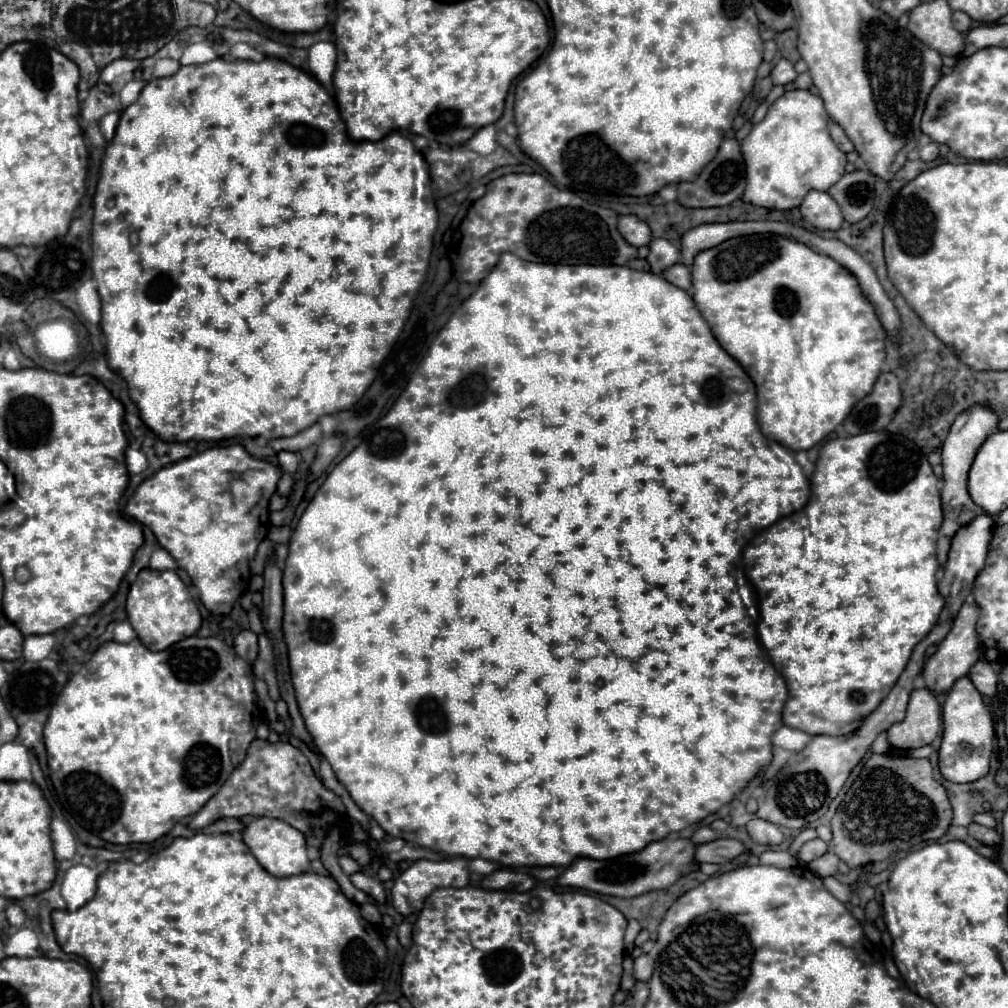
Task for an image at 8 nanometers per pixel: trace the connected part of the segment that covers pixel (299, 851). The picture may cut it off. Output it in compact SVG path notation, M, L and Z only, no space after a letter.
M272 817L254 819L242 831L242 841L248 845L250 853L256 857L256 861L274 877L290 877L290 875L298 875L298 873L304 873L310 869L304 835L300 835L300 831L296 831L292 825L288 825L280 819L272 819Z

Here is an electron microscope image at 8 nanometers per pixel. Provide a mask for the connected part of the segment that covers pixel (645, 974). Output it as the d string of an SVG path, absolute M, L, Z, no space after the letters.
M642 953L634 961L634 979L636 981L648 981L652 977L652 971L654 971L654 959L650 955Z

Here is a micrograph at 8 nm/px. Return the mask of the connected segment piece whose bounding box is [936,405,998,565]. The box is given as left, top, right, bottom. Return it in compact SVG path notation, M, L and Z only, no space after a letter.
M970 407L968 411L960 413L958 419L954 421L952 429L950 429L950 435L946 437L941 449L943 475L941 477L943 481L942 487L942 509L943 509L943 522L940 527L940 537L938 537L938 545L936 545L936 555L938 555L938 561L940 565L946 563L946 555L948 555L948 549L950 549L950 541L954 537L954 533L962 527L962 525L968 525L974 517L982 515L984 509L980 505L976 505L970 495L968 495L968 471L972 467L972 461L976 457L976 451L978 447L984 443L984 439L994 433L998 429L998 417L986 409L986 407Z

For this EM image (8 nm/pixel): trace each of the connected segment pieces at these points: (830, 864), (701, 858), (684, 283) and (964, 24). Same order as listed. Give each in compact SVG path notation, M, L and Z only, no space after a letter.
M826 853L826 855L822 855L820 859L814 859L812 863L808 863L808 869L812 869L816 875L820 875L820 877L830 877L830 875L834 875L838 869L838 861L840 859L836 859L836 855L832 855L832 853Z
M716 839L712 843L704 843L696 847L694 859L696 863L718 863L724 865L744 853L744 845L736 839Z
M672 265L668 267L664 273L662 273L664 279L668 279L672 285L684 289L684 291L690 291L692 287L692 281L690 281L690 269L686 265Z
M954 11L952 23L954 23L954 27L956 27L960 33L966 33L966 31L972 27L972 19L970 19L966 13L962 13L962 11Z

